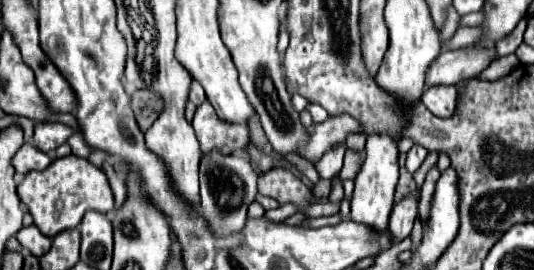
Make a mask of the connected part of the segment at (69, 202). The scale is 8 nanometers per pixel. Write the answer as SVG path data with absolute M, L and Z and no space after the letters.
M74 154L66 158L56 158L46 170L42 172L28 172L18 186L20 200L28 206L34 224L44 232L44 236L54 238L62 230L76 228L88 210L96 212L112 212L114 210L114 196L108 184L106 174L94 166L92 162L78 158Z

